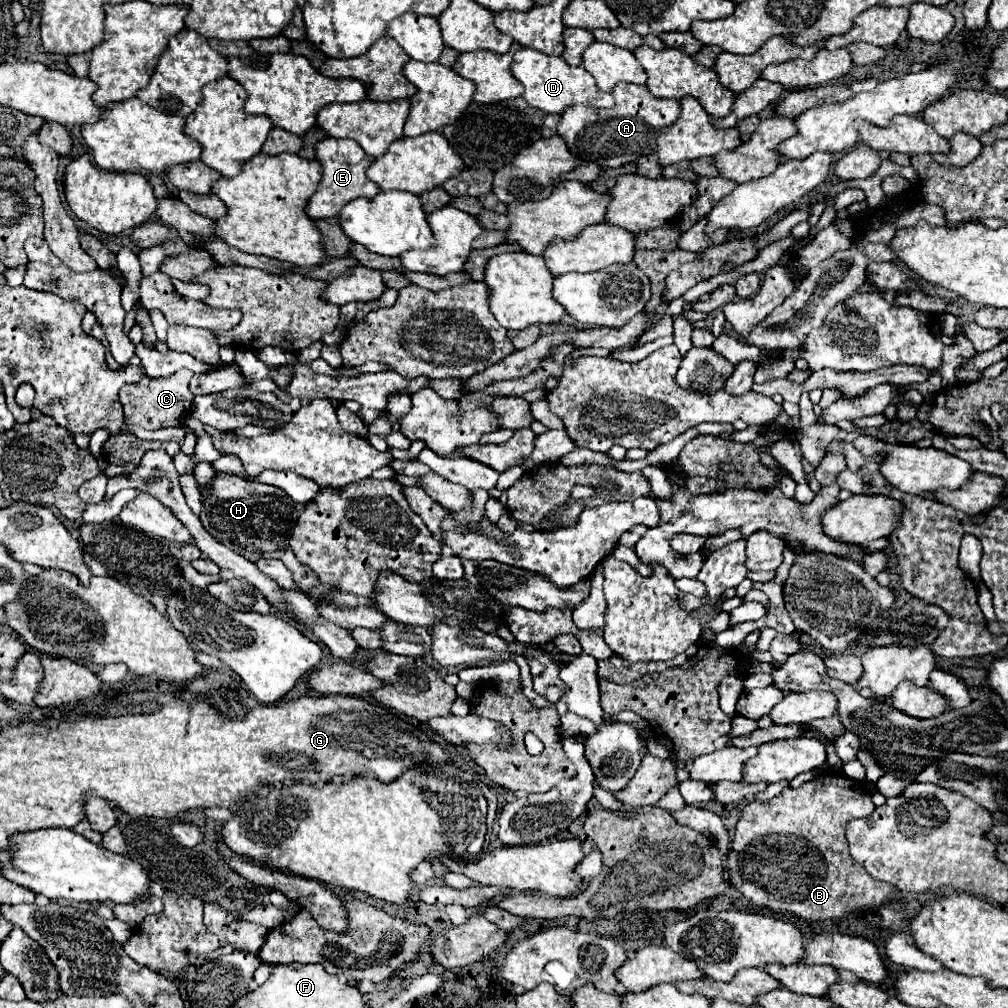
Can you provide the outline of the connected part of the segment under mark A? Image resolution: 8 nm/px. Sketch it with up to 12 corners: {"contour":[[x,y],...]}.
{"contour":[[621,82],[601,120],[589,106],[561,112],[569,152],[601,168],[653,154],[681,112]]}

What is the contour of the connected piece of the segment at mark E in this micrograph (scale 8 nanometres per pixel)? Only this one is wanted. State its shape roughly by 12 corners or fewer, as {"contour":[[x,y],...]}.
{"contour":[[357,142],[315,144],[321,182],[309,218],[337,216],[347,202],[381,192],[365,176],[373,160]]}

